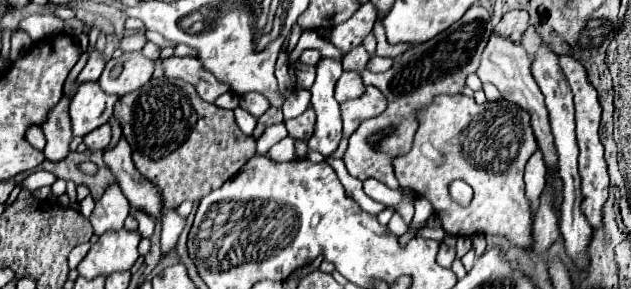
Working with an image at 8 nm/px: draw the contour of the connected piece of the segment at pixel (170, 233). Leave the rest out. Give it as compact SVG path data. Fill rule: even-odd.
M168 209L164 213L164 217L162 217L162 241L160 241L162 257L168 255L176 247L184 225L186 225L186 217L180 217L176 209Z

